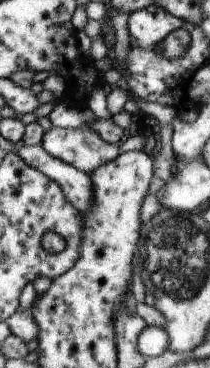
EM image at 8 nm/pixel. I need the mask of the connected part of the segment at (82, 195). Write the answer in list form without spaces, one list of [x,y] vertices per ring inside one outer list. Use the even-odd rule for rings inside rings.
[[[40,144],[30,147],[19,145],[16,154],[29,168],[43,173],[58,185],[65,200],[78,213],[84,215],[89,212],[92,186],[88,174],[48,155]]]

